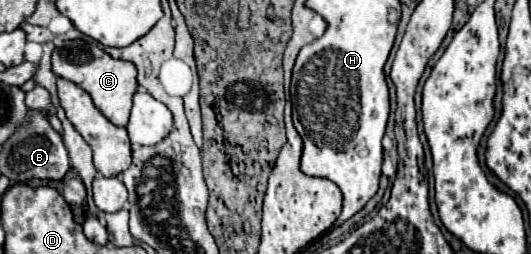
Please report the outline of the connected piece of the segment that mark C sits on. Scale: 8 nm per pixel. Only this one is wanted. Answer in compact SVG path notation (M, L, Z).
M72 40L66 42L62 48L56 48L52 54L52 70L66 80L72 80L80 88L84 88L96 108L116 126L126 126L130 118L130 108L132 108L132 96L136 94L138 80L136 80L136 66L126 60L116 60L110 54L106 54L94 40Z

